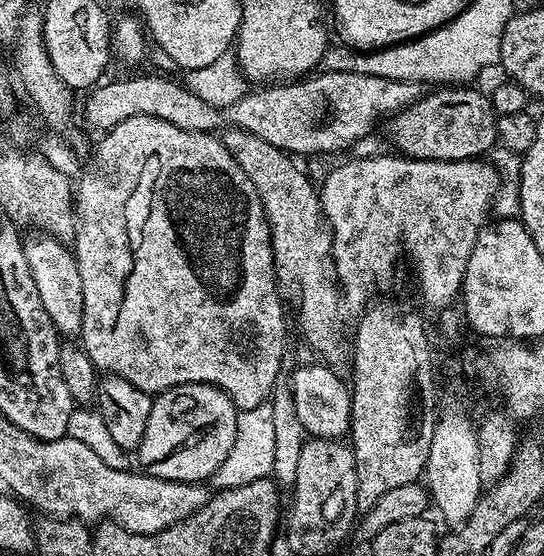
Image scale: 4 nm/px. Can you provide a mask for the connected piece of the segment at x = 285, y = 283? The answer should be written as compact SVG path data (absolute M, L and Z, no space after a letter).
M230 128L228 132L223 137L227 151L231 159L243 167L247 179L255 183L265 218L269 220L273 266L281 296L293 298L301 333L306 343L321 356L318 358L324 359L330 366L340 366L340 361L347 357L345 333L341 330L343 293L333 267L333 233L325 226L318 186L309 182L308 175L284 149L242 129Z

